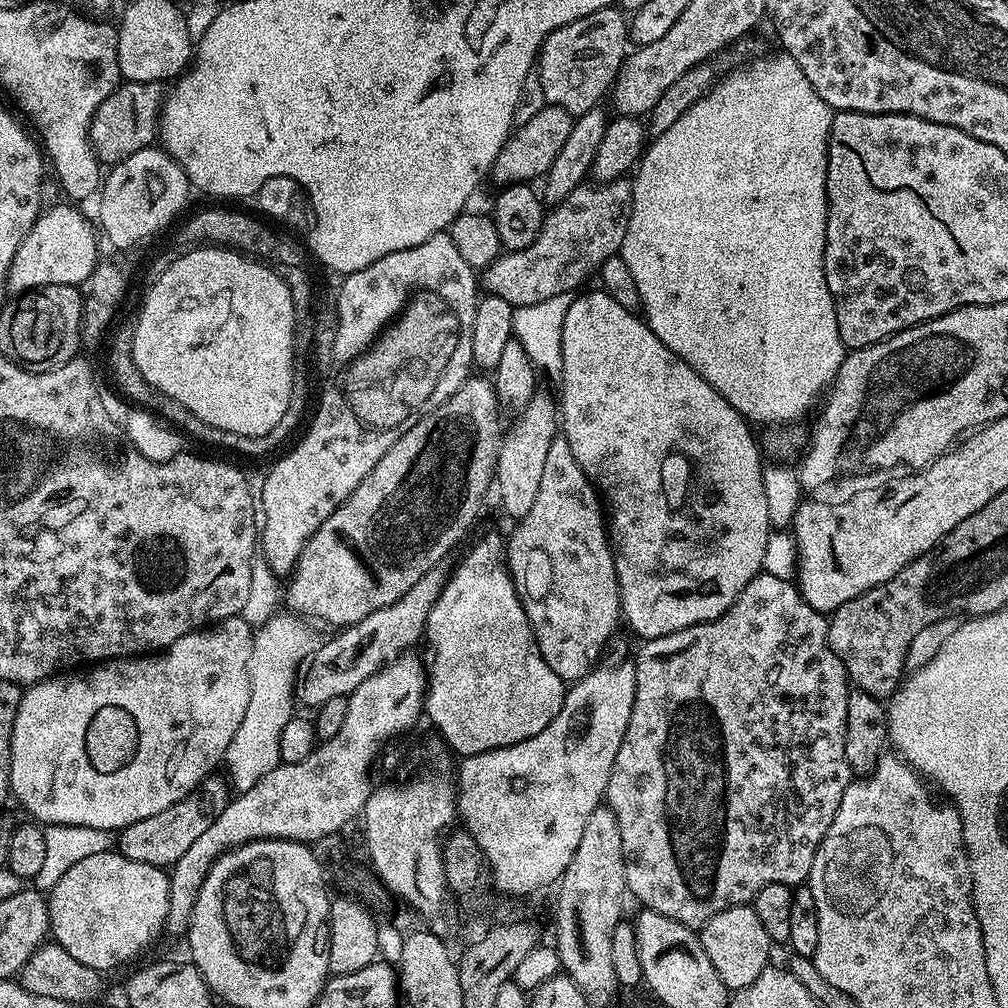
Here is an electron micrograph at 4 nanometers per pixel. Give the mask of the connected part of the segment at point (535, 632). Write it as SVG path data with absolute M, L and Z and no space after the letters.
M563 434L550 442L538 498L515 527L506 540L506 567L526 610L536 648L558 678L581 680L601 659L600 647L621 623L622 613L602 500L570 454Z

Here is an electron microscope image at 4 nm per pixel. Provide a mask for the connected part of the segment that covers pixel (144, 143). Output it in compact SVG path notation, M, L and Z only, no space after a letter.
M129 80L115 88L98 106L88 131L88 139L101 165L111 166L130 158L138 150L149 147L157 139L160 127L160 109L164 107L165 85L161 82L134 82Z

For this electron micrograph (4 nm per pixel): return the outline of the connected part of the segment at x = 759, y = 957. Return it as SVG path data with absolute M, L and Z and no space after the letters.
M741 906L722 910L704 923L698 935L706 950L706 958L714 962L718 978L722 978L722 982L730 990L750 986L750 982L754 982L754 978L758 978L758 974L769 967L768 955L774 951L774 945L762 922L758 922L755 907Z

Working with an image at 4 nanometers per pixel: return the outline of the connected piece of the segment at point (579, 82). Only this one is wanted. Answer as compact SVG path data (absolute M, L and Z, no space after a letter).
M616 6L594 10L594 14L586 14L586 18L578 18L558 30L550 32L538 53L538 71L545 101L554 106L562 106L562 110L569 112L574 118L595 109L600 104L599 100L603 96L605 99L609 95L610 89L616 81L616 75L629 52L628 20L625 13Z

